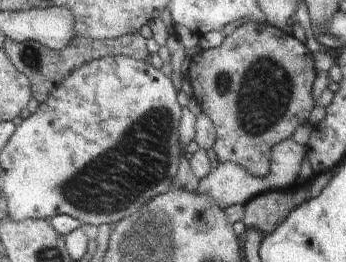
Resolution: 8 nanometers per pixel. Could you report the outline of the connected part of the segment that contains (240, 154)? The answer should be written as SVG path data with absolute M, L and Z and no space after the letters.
M248 22L235 28L235 30L227 36L224 36L220 45L206 50L202 49L200 52L189 57L187 61L188 70L186 71L185 81L191 86L192 97L195 99L199 109L203 112L213 124L214 142L212 145L213 153L216 159L223 162L233 162L240 165L244 170L247 170L249 175L255 177L263 177L268 173L270 162L270 149L280 141L291 138L293 130L298 125L307 122L307 115L313 106L313 99L311 95L311 88L314 79L316 78L316 71L314 68L314 59L312 58L312 49L308 45L303 45L301 42L293 38L283 30L270 26L265 22Z

